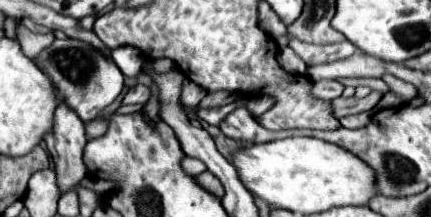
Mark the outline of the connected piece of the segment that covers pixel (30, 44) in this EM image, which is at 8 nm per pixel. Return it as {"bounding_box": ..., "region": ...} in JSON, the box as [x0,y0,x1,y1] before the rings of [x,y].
{"bounding_box":[17,23,55,61],"region":[[[19,23],[19,29],[17,29],[17,37],[19,37],[19,45],[21,45],[23,53],[25,53],[31,61],[37,61],[39,53],[41,53],[43,49],[47,49],[47,47],[53,43],[53,39],[55,39],[55,35],[35,35],[35,33],[29,31],[27,27],[23,27],[21,23]]]}

